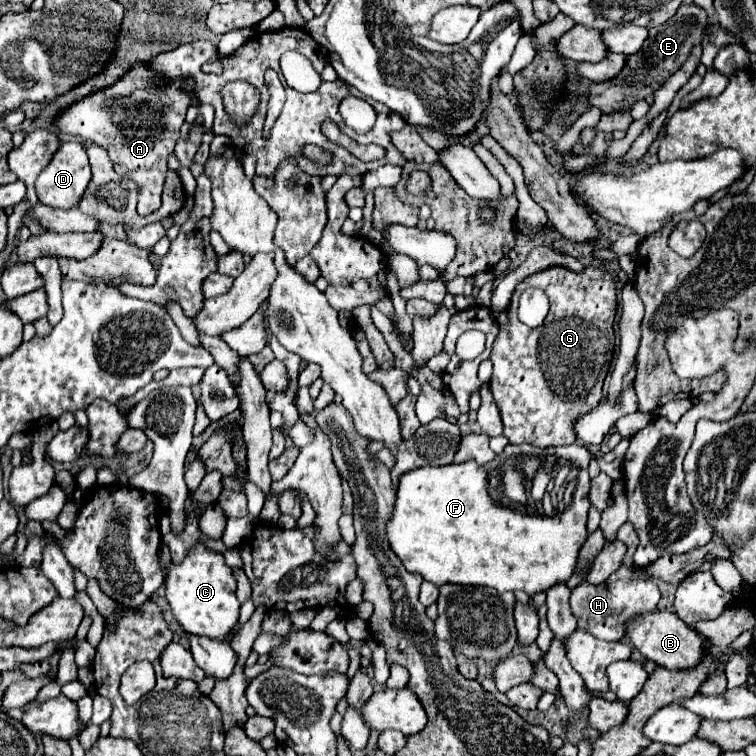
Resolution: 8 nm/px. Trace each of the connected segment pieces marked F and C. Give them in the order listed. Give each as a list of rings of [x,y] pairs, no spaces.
[[[578,445],[578,455],[572,455],[572,461],[578,465],[578,483],[572,495],[572,503],[548,517],[548,515],[528,515],[510,507],[498,505],[490,497],[488,485],[488,467],[480,467],[474,461],[452,463],[444,467],[420,467],[400,477],[400,485],[396,491],[396,507],[394,515],[388,521],[388,539],[392,551],[400,557],[404,567],[412,573],[420,573],[426,581],[436,587],[444,583],[458,585],[482,585],[494,587],[498,593],[504,591],[526,591],[528,595],[536,595],[540,591],[548,591],[558,583],[566,583],[576,573],[578,551],[588,539],[588,509],[590,509],[590,477],[588,463],[590,451],[584,445]]]
[[[196,545],[180,565],[168,567],[166,599],[184,631],[218,641],[226,639],[240,617],[240,601],[236,597],[232,569],[224,563],[222,553],[214,553],[202,545]]]

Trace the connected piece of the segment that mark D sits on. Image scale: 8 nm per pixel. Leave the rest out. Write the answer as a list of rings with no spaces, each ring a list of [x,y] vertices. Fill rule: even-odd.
[[[62,143],[58,151],[52,155],[50,163],[42,169],[36,179],[36,193],[40,203],[56,207],[56,209],[72,209],[78,205],[80,195],[84,193],[90,181],[90,165],[86,157],[86,149],[82,143]]]

